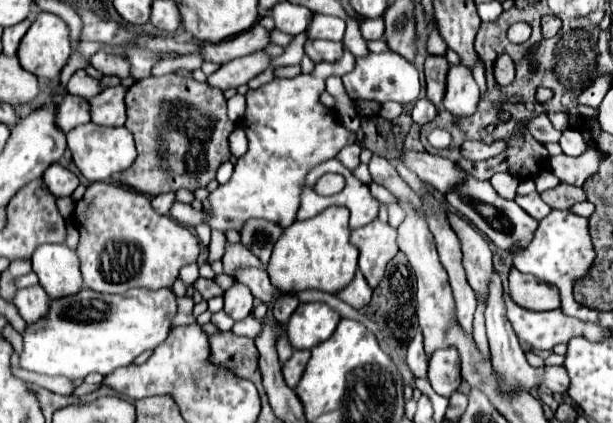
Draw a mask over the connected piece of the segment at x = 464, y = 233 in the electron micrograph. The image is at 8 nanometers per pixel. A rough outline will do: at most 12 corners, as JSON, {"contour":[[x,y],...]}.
{"contour":[[447,213],[461,241],[473,291],[487,301],[493,271],[489,243],[457,213]]}

